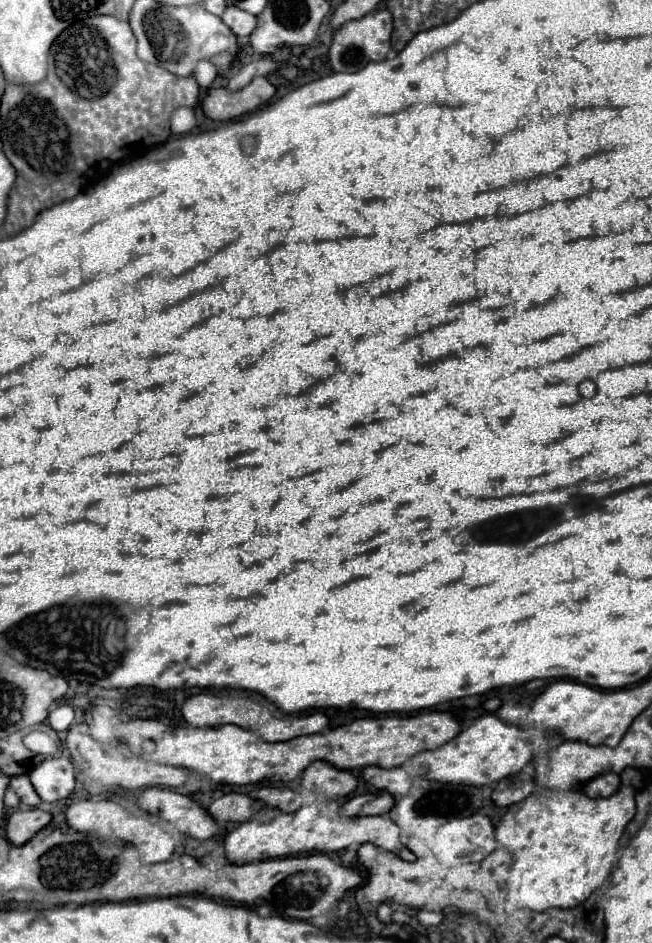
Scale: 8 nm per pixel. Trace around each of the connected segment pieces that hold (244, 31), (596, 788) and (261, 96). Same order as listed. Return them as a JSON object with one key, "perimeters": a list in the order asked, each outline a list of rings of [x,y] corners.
{"perimeters":[[[[227,6],[221,20],[233,30],[237,36],[249,36],[255,30],[255,16],[249,12],[243,12],[241,8]]],[[[609,772],[609,774],[601,774],[595,780],[583,784],[581,790],[591,798],[609,798],[619,790],[619,784],[621,784],[619,774]]],[[[255,76],[245,88],[237,92],[231,92],[227,88],[209,88],[201,106],[205,116],[209,116],[211,120],[233,120],[259,108],[273,94],[273,84],[269,84],[267,78]]]]}

